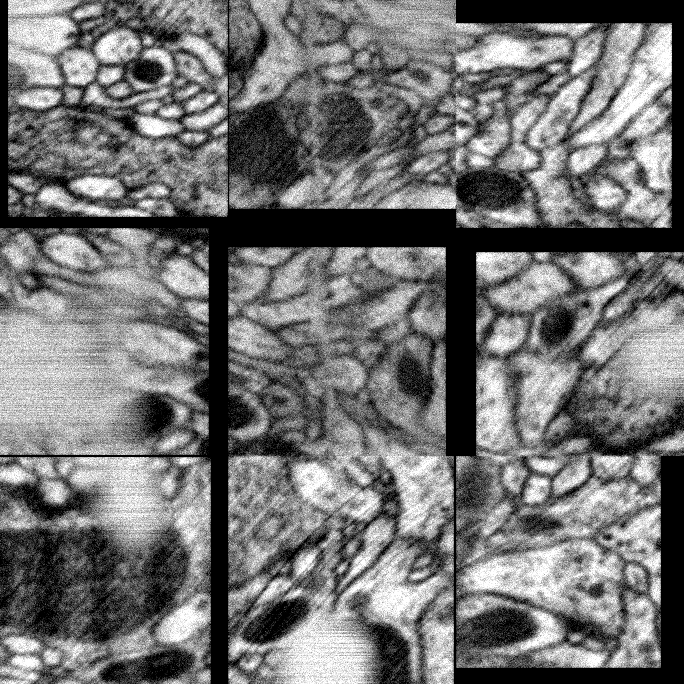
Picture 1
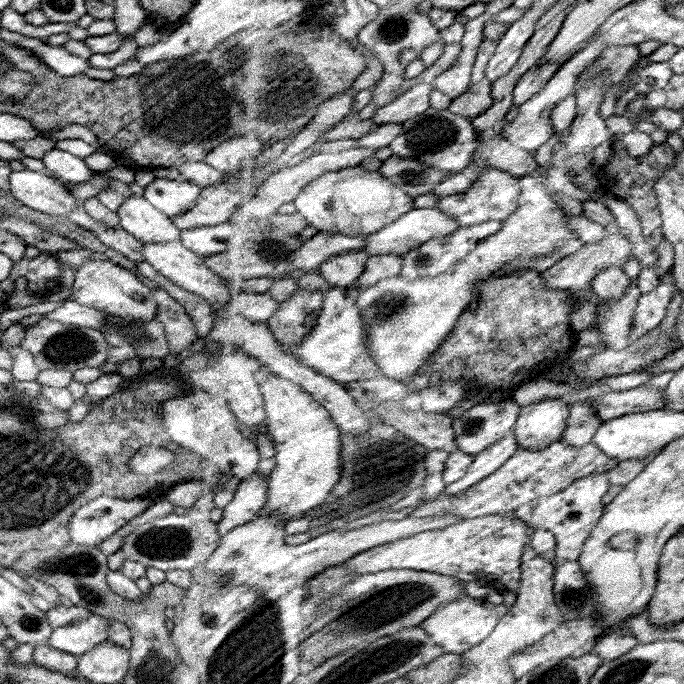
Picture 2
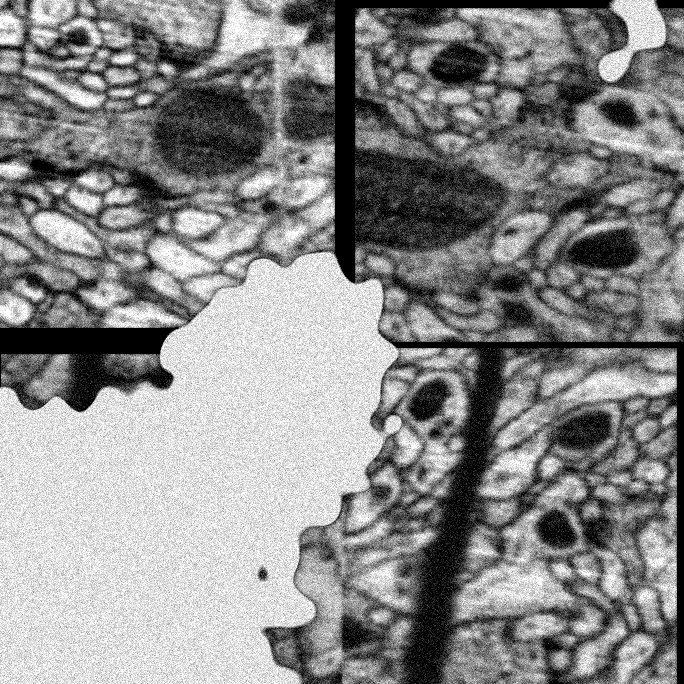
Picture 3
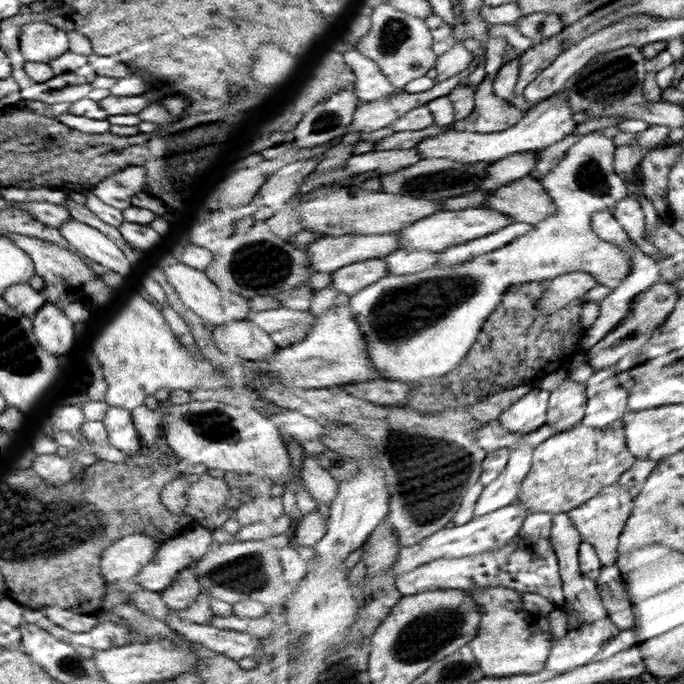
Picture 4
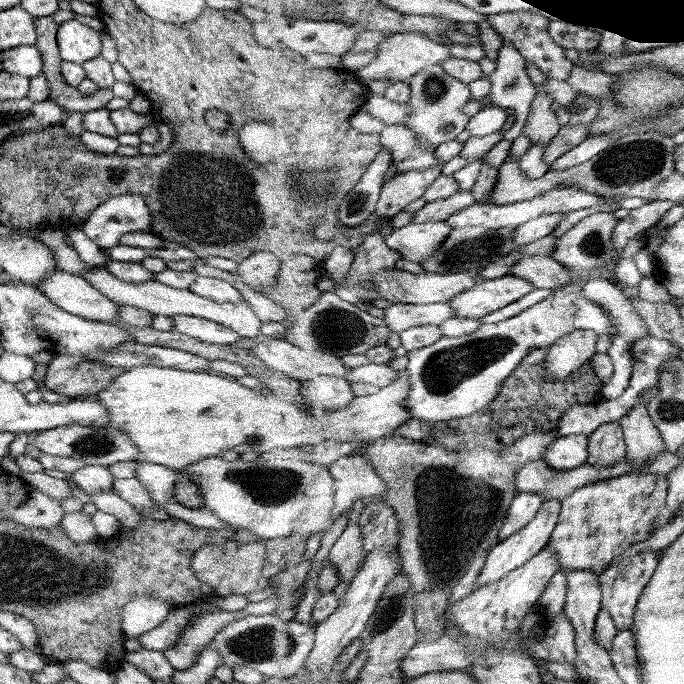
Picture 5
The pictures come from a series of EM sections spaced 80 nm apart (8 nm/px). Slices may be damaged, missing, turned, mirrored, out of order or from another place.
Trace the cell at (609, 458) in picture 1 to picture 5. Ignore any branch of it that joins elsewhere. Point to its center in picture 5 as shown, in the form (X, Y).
(608, 445)

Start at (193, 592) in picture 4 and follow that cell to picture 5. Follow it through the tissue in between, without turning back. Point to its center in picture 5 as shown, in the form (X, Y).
(201, 628)

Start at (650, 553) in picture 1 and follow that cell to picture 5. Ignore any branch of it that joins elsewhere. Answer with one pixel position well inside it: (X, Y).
(623, 585)

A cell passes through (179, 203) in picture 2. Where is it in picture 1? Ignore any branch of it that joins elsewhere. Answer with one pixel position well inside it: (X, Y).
(242, 283)

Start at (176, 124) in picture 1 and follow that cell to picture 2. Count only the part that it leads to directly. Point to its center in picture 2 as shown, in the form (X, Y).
(58, 61)

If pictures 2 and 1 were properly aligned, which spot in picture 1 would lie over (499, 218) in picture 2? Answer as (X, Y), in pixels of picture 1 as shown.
(624, 275)

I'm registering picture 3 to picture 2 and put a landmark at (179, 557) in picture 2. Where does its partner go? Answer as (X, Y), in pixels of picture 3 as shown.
(620, 264)

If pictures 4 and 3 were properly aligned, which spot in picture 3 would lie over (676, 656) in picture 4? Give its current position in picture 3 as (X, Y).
(327, 660)

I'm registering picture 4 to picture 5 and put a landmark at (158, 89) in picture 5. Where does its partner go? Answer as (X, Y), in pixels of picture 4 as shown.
(154, 70)

